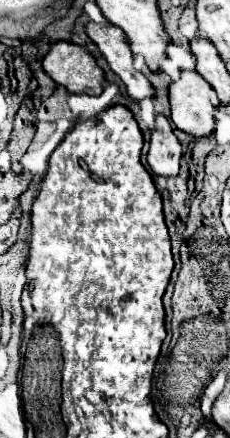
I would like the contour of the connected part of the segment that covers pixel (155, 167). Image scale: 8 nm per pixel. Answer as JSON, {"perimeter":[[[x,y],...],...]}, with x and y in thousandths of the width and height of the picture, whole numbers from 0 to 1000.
{"perimeter":[[[683,260],[674,292],[657,297],[657,333],[639,374],[674,402],[761,402],[778,393],[787,324],[752,306],[743,279],[717,260]]]}

